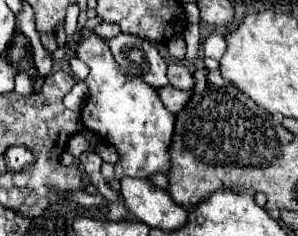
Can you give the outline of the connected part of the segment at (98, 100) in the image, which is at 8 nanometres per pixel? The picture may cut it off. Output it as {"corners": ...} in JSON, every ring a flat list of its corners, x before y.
{"corners":[[97,35,83,37,77,55,91,67,85,83,89,85,91,103,85,105,81,121,87,129,109,141,117,153,119,163,115,163,115,179,123,177,139,177,149,179,155,173,167,173,171,169,169,147,171,133,175,131,175,115,165,109,157,91,139,81,139,77,131,77,111,55,105,41]]}

